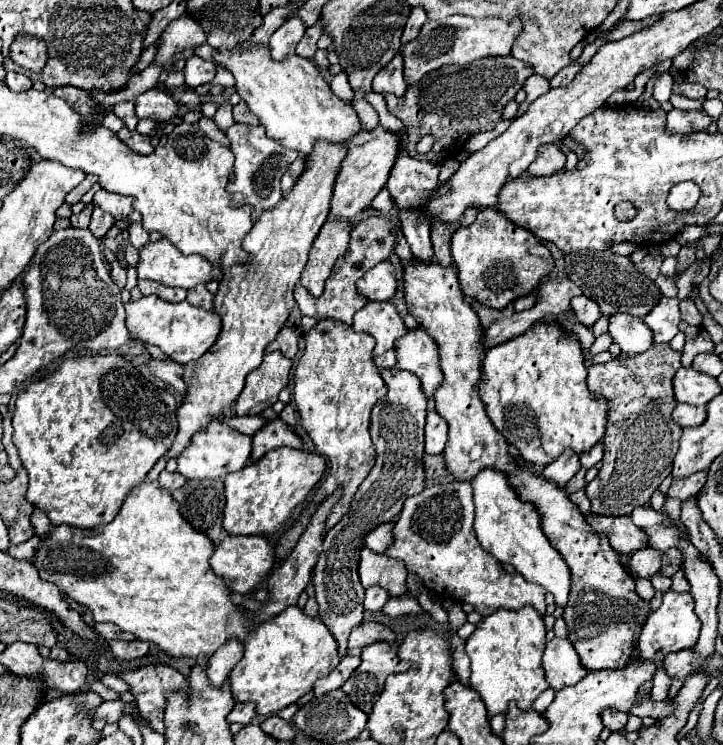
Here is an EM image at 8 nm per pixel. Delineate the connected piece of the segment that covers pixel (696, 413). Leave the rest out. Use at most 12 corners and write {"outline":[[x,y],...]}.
{"outline":[[678,403],[672,419],[680,427],[698,427],[706,421],[706,407]]}

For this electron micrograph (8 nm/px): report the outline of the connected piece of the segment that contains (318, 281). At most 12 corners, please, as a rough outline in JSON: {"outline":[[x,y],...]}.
{"outline":[[326,221],[312,243],[300,285],[320,297],[348,251],[350,225]]}

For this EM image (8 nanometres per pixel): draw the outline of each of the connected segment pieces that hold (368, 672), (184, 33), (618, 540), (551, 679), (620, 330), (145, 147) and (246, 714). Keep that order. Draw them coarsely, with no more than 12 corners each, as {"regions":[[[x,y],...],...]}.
{"regions":[[[394,643],[364,647],[362,665],[342,685],[364,713],[392,673],[410,663]],[[188,13],[164,31],[156,63],[206,41]],[[590,513],[586,521],[604,533],[616,553],[648,547],[648,539],[630,517]],[[558,637],[546,643],[542,667],[554,691],[586,675],[574,645]],[[628,313],[612,315],[608,333],[624,353],[640,355],[652,331]],[[134,133],[126,141],[136,153],[152,153],[152,143],[148,135]],[[236,703],[228,723],[248,725],[254,715],[252,703]]]}

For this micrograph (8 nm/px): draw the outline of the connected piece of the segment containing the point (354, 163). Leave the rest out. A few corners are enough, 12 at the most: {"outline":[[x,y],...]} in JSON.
{"outline":[[382,125],[348,141],[330,213],[354,217],[386,185],[402,137]]}

